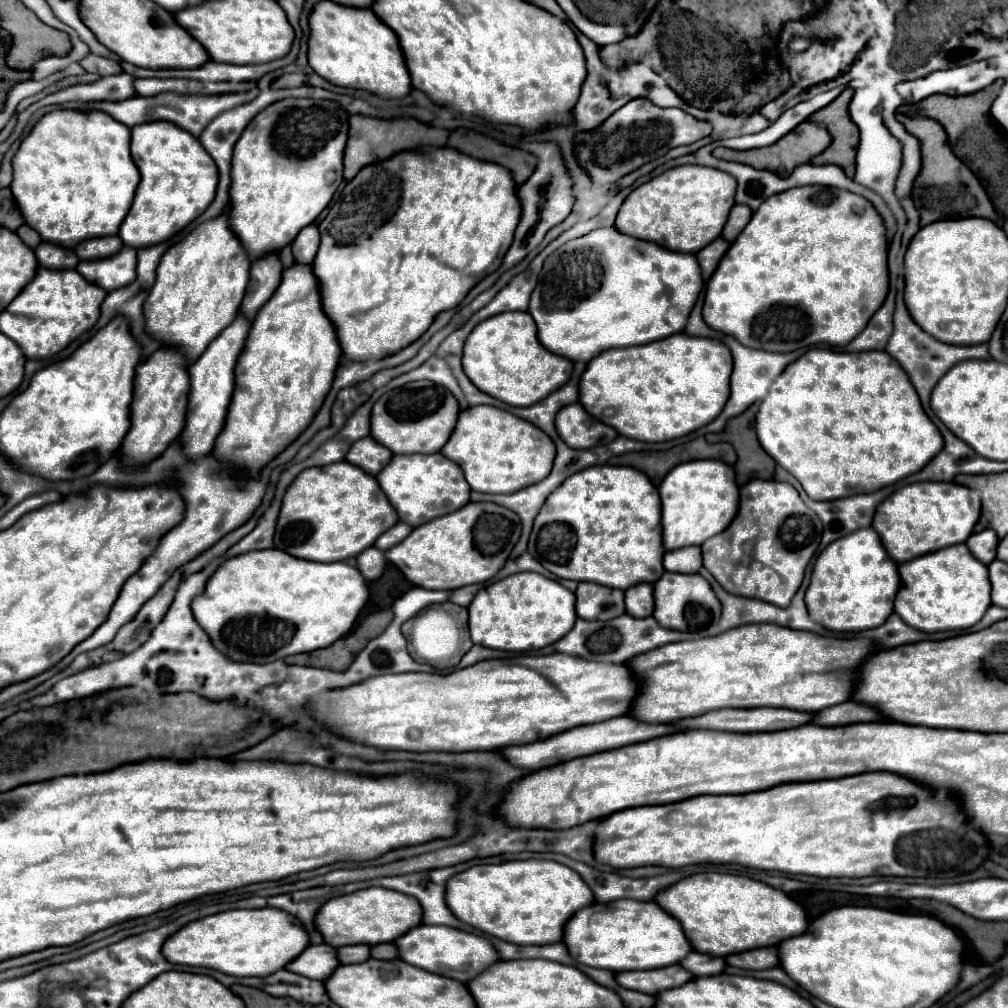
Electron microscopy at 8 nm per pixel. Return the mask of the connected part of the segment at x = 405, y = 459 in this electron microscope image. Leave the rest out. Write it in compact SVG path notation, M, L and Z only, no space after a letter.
M442 453L432 455L394 455L386 469L376 475L382 491L398 513L398 521L418 527L446 513L458 511L470 501L470 485L462 477L462 469Z

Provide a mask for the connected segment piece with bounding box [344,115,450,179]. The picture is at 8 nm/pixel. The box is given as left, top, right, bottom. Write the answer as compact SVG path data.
M352 115L350 117L350 137L344 153L344 179L352 179L364 165L372 161L382 161L386 157L392 157L398 151L404 149L418 149L418 145L446 145L448 141L448 129L444 127L430 127L426 123L420 123L416 119L396 117L396 119L376 119L366 115Z

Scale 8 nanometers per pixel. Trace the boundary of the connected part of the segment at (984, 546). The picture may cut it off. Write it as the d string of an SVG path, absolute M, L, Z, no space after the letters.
M992 529L974 533L968 537L966 541L968 549L974 553L974 557L978 561L982 561L984 565L992 563L996 559L996 547L998 547L998 535Z

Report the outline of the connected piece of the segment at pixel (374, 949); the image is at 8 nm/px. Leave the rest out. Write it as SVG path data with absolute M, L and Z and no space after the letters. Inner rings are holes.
M386 943L386 945L372 945L370 947L370 957L374 959L396 959L398 957L398 949L394 943Z

